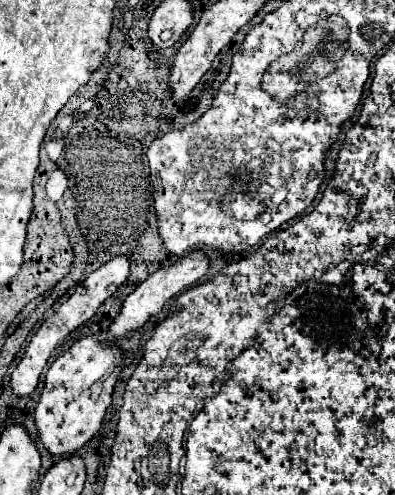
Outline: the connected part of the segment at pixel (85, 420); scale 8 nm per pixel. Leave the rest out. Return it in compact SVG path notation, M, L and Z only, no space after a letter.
M84 336L76 340L52 362L34 412L38 440L50 456L72 456L100 430L102 418L112 400L114 384L120 376L120 362L122 354L110 344L100 344L98 336Z

